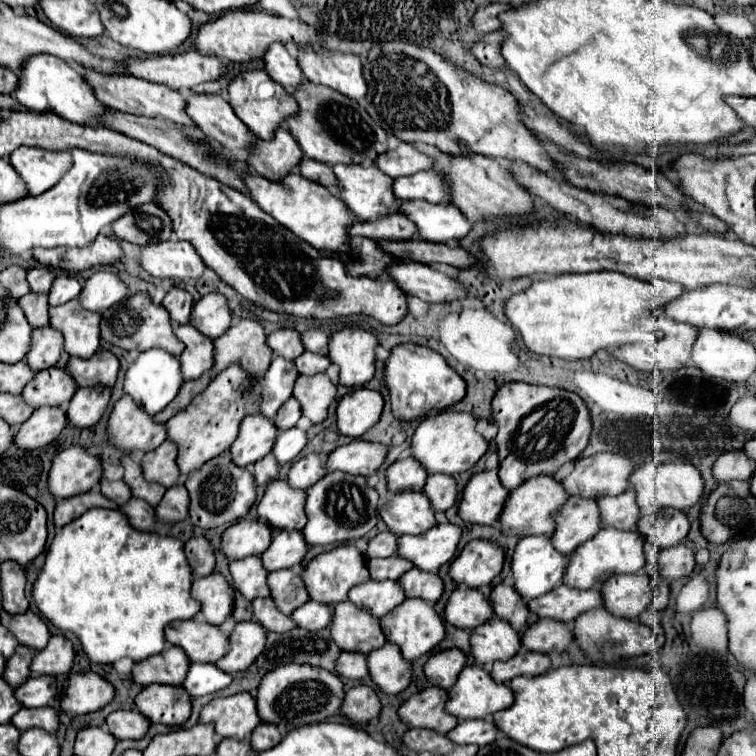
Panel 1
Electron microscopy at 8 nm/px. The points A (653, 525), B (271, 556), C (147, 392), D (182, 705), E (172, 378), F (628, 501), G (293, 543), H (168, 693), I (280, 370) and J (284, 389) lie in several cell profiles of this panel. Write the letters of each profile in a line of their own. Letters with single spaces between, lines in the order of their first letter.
A
B G
C E
D H
F
I J

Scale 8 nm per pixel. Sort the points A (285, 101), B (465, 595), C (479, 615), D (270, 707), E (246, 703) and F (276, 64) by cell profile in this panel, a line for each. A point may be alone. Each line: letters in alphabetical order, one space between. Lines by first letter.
A
B C
D
E
F

